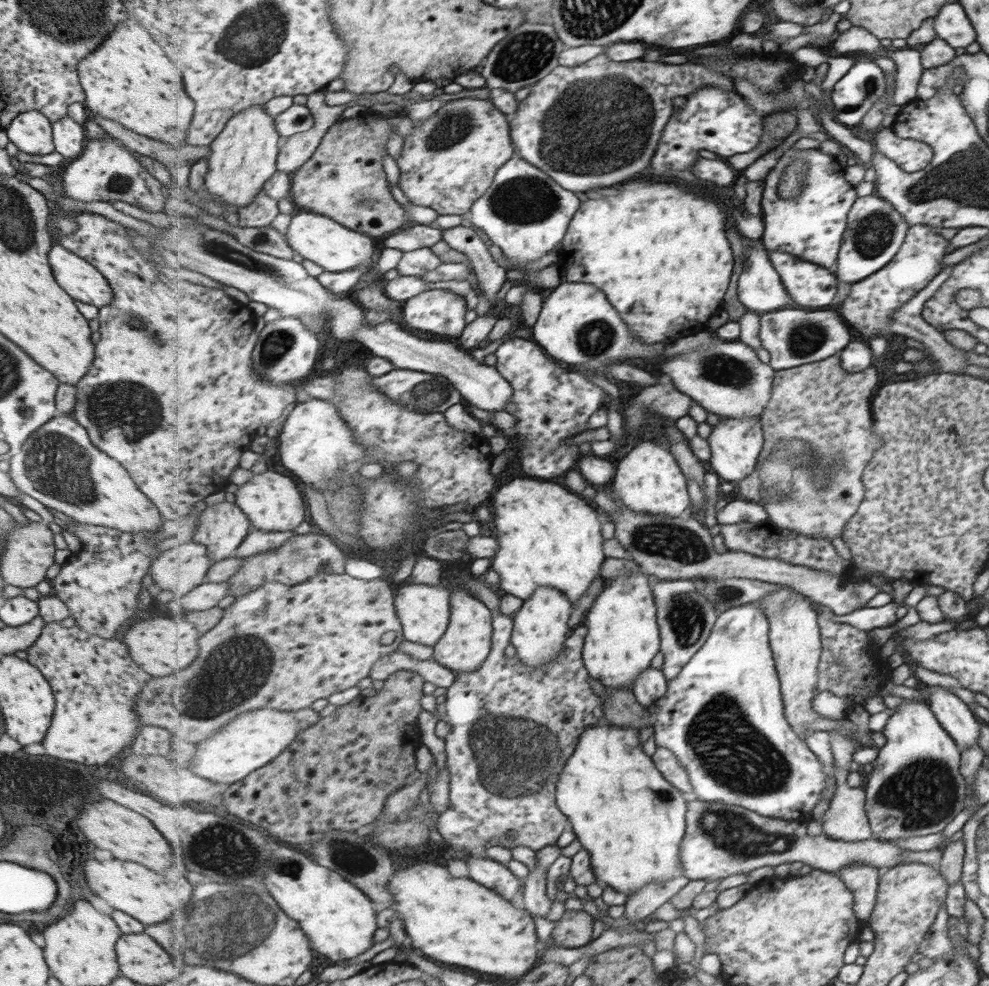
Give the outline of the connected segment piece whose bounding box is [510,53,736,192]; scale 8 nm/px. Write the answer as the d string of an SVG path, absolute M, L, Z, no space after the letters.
M607 53L592 58L581 66L559 65L551 74L530 87L530 93L520 103L511 121L513 144L517 145L520 155L531 164L548 172L563 188L573 192L585 192L595 186L615 186L625 180L631 180L645 168L649 168L659 140L663 139L668 122L674 115L673 98L688 98L705 88L718 86L725 92L736 90L735 80L711 72L699 64L661 64L661 62L615 62Z

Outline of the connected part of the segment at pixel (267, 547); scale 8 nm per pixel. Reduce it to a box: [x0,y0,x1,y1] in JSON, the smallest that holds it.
[236,528,296,559]

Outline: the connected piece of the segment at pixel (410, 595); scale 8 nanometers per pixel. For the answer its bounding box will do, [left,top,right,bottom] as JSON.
[393,582,452,648]

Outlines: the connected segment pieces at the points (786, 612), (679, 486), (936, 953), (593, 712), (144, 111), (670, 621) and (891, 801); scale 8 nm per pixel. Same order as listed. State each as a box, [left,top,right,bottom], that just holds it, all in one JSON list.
[[759,584,858,740],[612,440,692,518],[917,905,954,962],[434,625,609,854],[76,20,195,146],[653,579,720,680],[864,699,965,839]]

